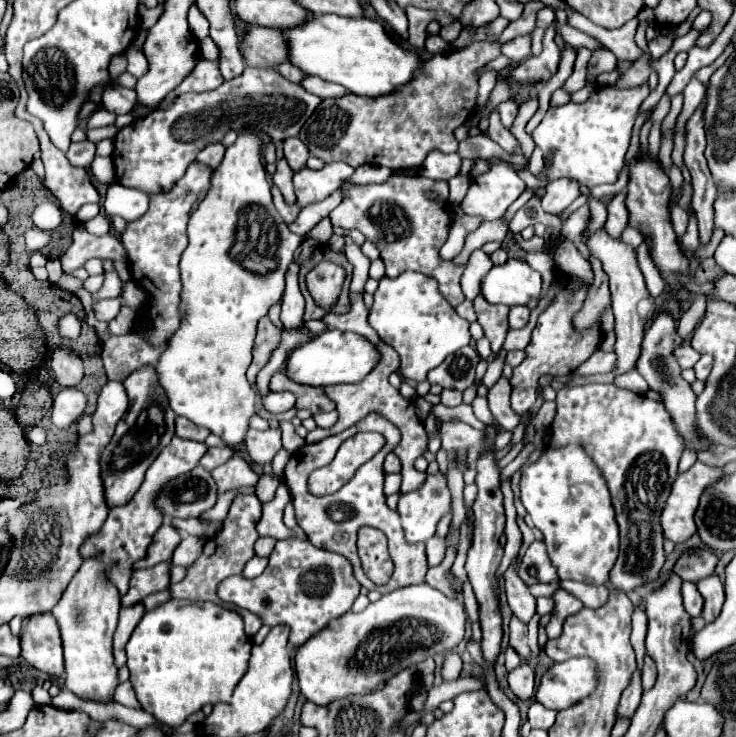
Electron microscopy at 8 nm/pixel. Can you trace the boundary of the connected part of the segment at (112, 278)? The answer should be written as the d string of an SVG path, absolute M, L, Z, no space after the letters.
M106 272L104 286L102 286L98 292L92 294L92 306L94 306L96 302L100 302L102 298L104 298L104 300L106 300L106 298L120 298L120 294L122 294L122 282L120 282L120 278L118 278L114 272Z

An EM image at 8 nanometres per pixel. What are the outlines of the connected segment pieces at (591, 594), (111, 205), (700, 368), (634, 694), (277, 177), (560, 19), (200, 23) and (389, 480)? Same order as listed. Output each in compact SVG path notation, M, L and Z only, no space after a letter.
M572 580L562 582L562 588L574 594L576 598L580 598L586 608L600 608L608 600L608 594L610 594L606 586L592 586L584 582L572 582Z
M118 182L108 186L106 198L104 198L104 212L108 218L120 216L126 222L132 222L140 218L144 210L148 210L148 194L120 186Z
M702 356L696 364L694 364L694 372L696 372L696 378L700 380L700 382L704 382L706 378L708 378L708 374L710 374L710 368L712 368L712 356Z
M636 668L636 672L632 674L630 678L630 684L628 688L622 692L622 698L620 698L620 706L618 706L618 716L626 716L626 718L632 718L632 714L636 712L638 704L640 704L640 698L642 698L642 682L640 682L640 676L642 672Z
M280 158L280 160L276 162L276 174L272 176L272 180L274 180L274 184L280 188L280 192L284 194L284 200L296 204L294 186L292 186L292 174L294 174L294 170L288 166L288 162L286 162L284 158Z
M555 10L556 16L556 28L560 28L566 44L570 44L574 50L580 50L580 48L588 48L590 52L594 50L600 50L604 48L596 38L592 38L590 34L578 30L578 28L572 28L570 24L566 24L566 14L563 10Z
M196 2L188 10L188 24L190 24L190 28L192 28L192 32L194 32L194 36L198 40L202 40L202 38L208 36L208 20L206 20L204 14L200 14Z
M386 474L386 496L390 494L398 494L400 492L400 484L402 484L402 474Z

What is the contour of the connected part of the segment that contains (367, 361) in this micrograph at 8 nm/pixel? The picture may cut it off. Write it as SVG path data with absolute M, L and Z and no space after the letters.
M328 330L318 334L312 342L302 344L296 348L286 364L286 374L300 384L310 386L330 386L330 384L356 384L362 382L374 366L380 362L380 352L376 346L354 332L340 332L340 330Z

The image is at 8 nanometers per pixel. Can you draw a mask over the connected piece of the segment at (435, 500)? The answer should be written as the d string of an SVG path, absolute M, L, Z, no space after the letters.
M442 474L428 476L420 490L402 494L398 514L406 542L426 542L434 536L438 520L450 510L450 490Z

